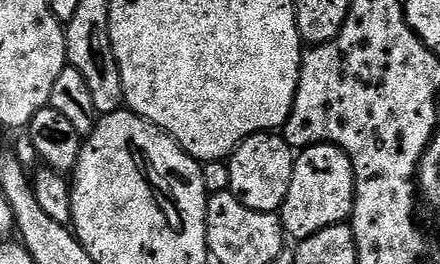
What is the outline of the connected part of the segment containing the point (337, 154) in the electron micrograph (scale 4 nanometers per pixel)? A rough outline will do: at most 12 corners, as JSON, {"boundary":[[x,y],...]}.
{"boundary":[[339,146],[298,151],[283,229],[302,240],[346,223],[355,173]]}

